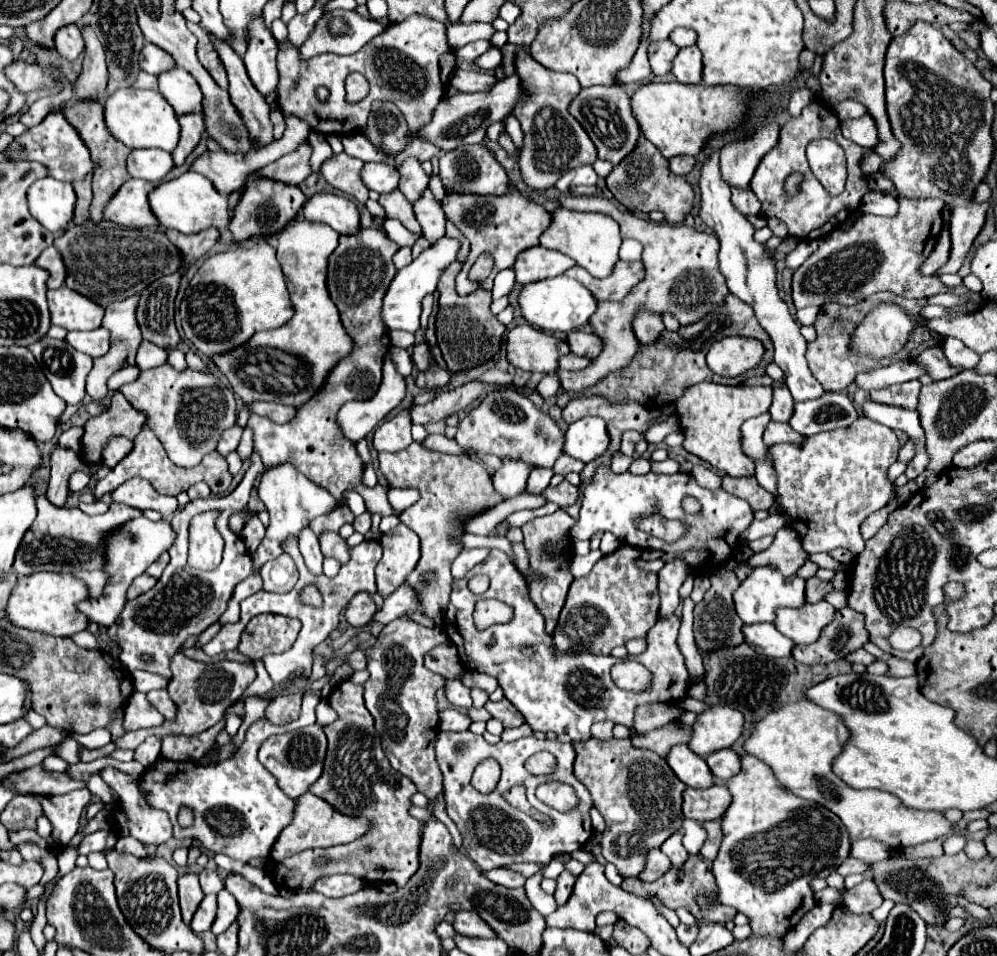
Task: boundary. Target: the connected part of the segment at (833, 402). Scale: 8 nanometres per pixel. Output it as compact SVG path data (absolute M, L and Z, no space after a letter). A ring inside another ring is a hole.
M825 393L819 399L795 403L795 413L789 425L805 437L817 435L821 431L833 431L839 427L849 427L859 417L853 401L845 393Z

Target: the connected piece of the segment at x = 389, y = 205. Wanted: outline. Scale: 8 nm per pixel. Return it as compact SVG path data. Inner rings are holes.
M395 189L395 191L389 193L389 195L381 195L381 197L379 197L379 205L385 209L385 217L395 217L395 219L399 219L409 231L421 233L421 227L419 227L419 221L415 219L413 207L411 207L411 203L405 199L405 195L403 195L399 189Z

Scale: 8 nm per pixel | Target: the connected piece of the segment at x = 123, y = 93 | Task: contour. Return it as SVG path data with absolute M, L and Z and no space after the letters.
M119 89L105 101L105 121L109 131L125 143L129 149L147 149L159 147L165 151L173 151L179 141L179 121L175 117L173 107L165 101L165 97L157 91L141 91L141 89Z

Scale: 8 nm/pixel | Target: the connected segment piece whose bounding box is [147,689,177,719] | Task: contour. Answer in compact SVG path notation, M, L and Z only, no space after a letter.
M159 689L159 691L149 691L147 693L147 701L165 717L165 719L173 719L175 717L175 707L171 707L171 699L167 695L167 689Z

